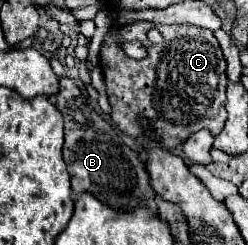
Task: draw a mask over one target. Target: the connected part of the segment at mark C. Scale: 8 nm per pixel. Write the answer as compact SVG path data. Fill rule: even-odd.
M132 23L122 27L116 35L108 33L102 41L100 47L100 69L106 81L106 93L108 93L108 101L112 105L112 121L118 125L120 131L124 131L126 135L134 137L134 139L142 139L144 137L144 119L150 121L156 139L166 147L176 147L178 143L184 143L192 133L200 131L200 129L208 129L214 137L220 133L220 129L224 127L226 121L226 85L228 85L228 77L226 77L226 61L224 55L220 51L220 45L214 37L214 33L210 29L202 29L202 27L192 27L192 25L158 25L156 29L162 33L162 43L152 45L146 37L148 29L155 27L151 23ZM138 39L146 49L148 49L148 57L146 59L130 59L120 45L124 41L134 41Z

